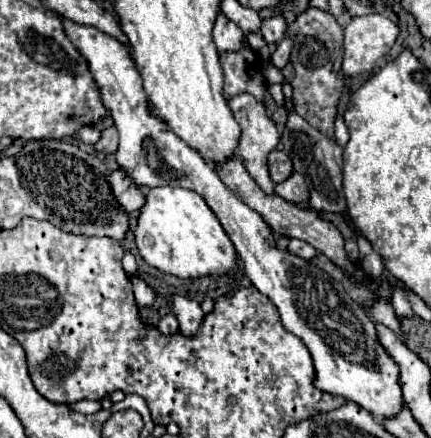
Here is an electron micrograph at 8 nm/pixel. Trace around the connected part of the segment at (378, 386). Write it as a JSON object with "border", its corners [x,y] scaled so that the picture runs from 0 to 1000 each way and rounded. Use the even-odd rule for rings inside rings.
{"border":[[[146,43],[146,53],[165,98],[202,135],[234,231],[276,299],[276,340],[267,358],[295,404],[327,432],[406,422],[462,441],[541,550],[582,646],[633,687],[657,747],[712,788],[731,838],[726,879],[754,897],[824,916],[842,934],[870,943],[870,952],[912,952],[935,920],[930,884],[921,879],[926,847],[912,820],[903,820],[893,797],[875,783],[870,742],[856,733],[847,705],[833,701],[796,651],[754,619],[740,619],[735,610],[722,614],[717,596],[689,591],[684,582],[671,582],[671,573],[647,573],[633,532],[606,491],[568,473],[457,345],[411,317],[383,281],[346,258],[336,212],[327,208],[327,176],[290,98],[220,62],[179,57],[155,43]]]}

